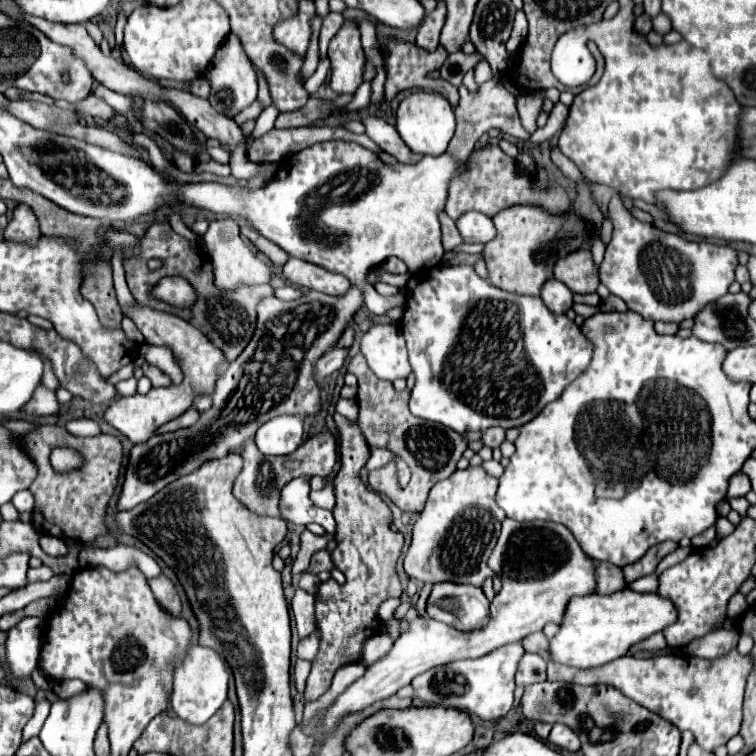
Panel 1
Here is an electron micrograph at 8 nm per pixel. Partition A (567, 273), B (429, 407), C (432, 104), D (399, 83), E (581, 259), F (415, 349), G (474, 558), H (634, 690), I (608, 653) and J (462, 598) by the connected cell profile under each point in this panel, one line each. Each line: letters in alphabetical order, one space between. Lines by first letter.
A E
B F
C
D
G
H
I
J

